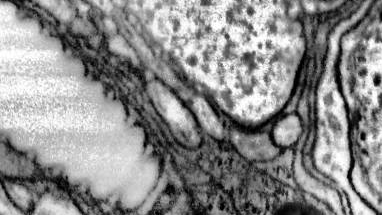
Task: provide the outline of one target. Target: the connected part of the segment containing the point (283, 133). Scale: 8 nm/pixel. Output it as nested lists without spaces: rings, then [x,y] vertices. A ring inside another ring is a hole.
[[[296,113],[276,119],[276,125],[272,129],[272,139],[276,141],[276,145],[294,147],[300,135],[302,135],[302,121]]]

